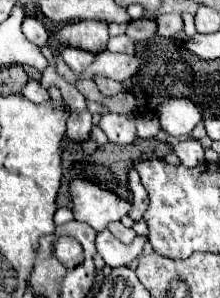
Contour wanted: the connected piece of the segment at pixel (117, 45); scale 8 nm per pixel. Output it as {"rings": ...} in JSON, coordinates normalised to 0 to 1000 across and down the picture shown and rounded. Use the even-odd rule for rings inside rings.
{"rings":[[[541,117],[541,124],[505,124],[495,131],[495,164],[505,171],[568,171],[577,181],[609,185],[618,178],[614,138],[577,117]]]}

